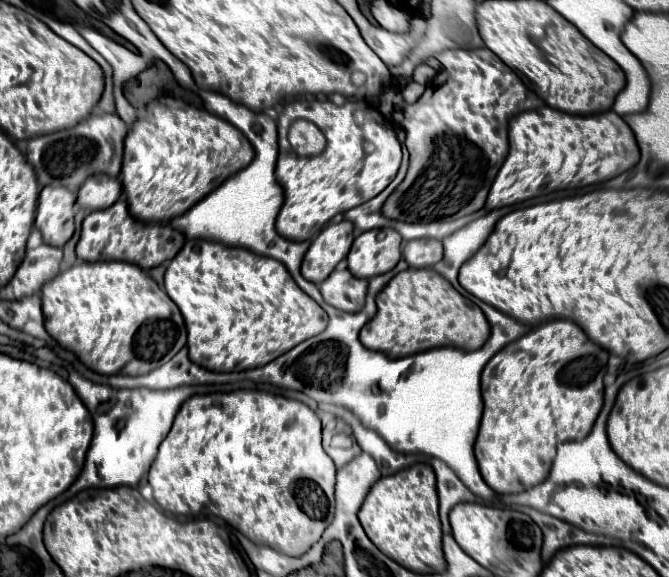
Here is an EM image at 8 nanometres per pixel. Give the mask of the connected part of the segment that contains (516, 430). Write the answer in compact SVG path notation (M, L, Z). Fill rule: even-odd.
M550 320L544 322L540 326L536 326L534 330L530 330L528 334L524 334L522 338L518 338L516 342L510 342L508 346L504 346L484 368L482 372L482 400L484 400L484 414L480 420L480 430L478 430L478 438L476 438L476 446L474 446L474 454L478 460L478 468L480 474L484 478L484 482L498 494L518 494L524 492L536 484L542 484L548 478L550 466L554 464L554 455L558 454L558 446L564 442L574 442L582 440L586 434L590 434L594 420L598 418L602 404L604 404L604 384L602 378L606 374L606 362L608 362L608 352L604 348L600 348L598 344L594 344L592 340L588 340L588 336L582 332L582 328L578 328L574 322L570 320Z

